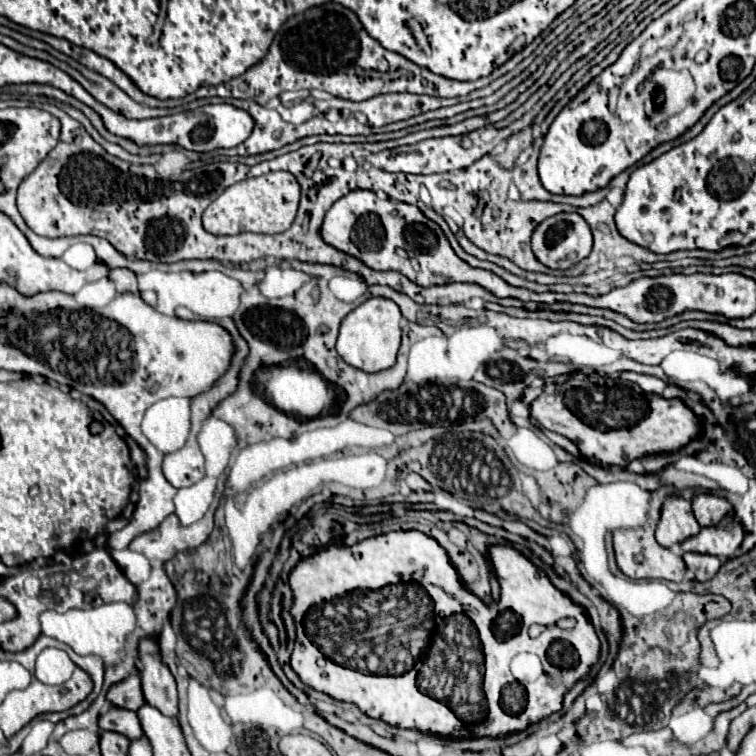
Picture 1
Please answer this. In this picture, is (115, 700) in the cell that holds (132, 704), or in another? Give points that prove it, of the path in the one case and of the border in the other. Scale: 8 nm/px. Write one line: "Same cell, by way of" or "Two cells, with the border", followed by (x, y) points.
Same cell, by way of (126, 690)

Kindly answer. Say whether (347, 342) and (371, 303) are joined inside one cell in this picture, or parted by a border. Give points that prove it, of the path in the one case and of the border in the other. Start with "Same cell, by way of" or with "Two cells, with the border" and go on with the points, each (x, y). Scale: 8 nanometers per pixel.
Same cell, by way of (360, 328)

